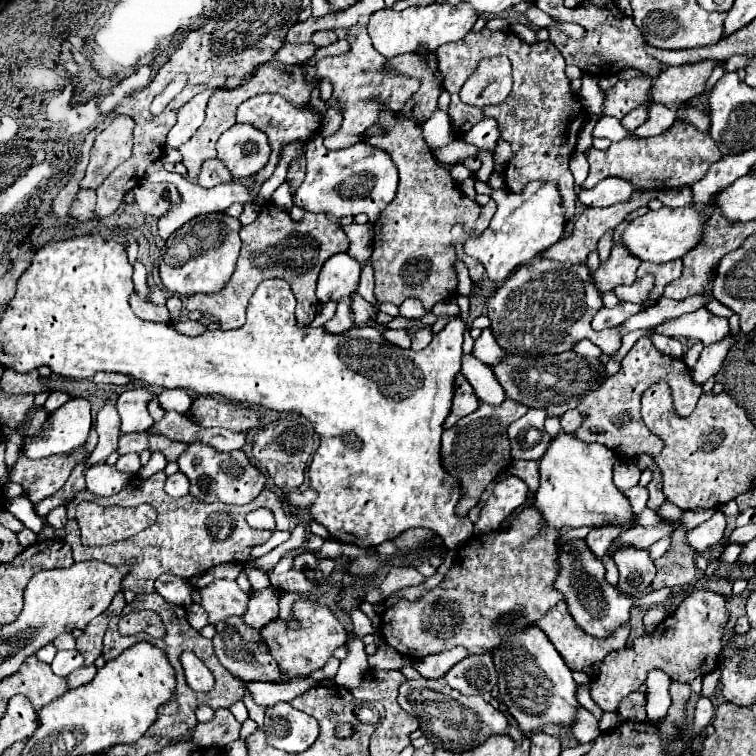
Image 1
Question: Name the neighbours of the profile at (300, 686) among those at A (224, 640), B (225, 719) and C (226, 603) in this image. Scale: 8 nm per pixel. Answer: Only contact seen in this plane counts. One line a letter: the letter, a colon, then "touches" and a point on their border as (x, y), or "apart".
A: touches (269, 682)
B: apart
C: apart

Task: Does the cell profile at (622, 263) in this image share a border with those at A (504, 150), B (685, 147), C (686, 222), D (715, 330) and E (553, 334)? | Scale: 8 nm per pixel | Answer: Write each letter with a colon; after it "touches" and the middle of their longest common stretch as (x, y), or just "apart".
A: apart
B: apart
C: touches (629, 252)
D: apart
E: touches (595, 284)

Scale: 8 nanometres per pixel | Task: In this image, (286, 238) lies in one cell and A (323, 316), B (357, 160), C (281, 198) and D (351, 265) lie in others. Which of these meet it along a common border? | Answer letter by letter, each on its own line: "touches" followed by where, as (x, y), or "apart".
A: touches (316, 314)
B: touches (323, 213)
C: touches (277, 207)
D: touches (319, 272)

